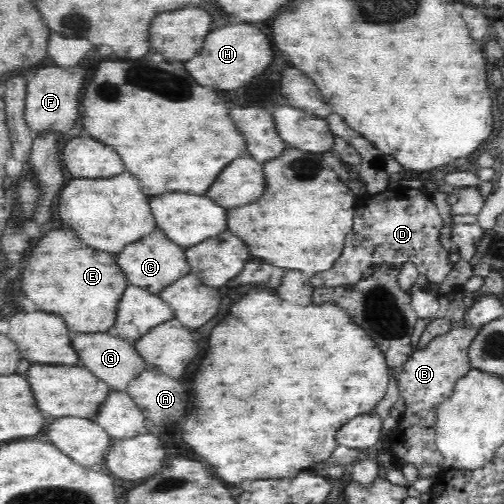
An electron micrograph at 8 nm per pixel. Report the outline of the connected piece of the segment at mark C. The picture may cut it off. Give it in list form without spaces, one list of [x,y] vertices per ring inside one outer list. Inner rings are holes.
[[[156,228],[152,234],[136,240],[136,242],[130,242],[128,246],[124,246],[116,254],[116,264],[124,272],[124,276],[126,276],[126,280],[130,284],[136,284],[136,286],[143,288],[146,292],[156,295],[159,290],[190,272],[188,270],[188,262],[184,260],[186,257],[184,252],[182,252],[183,249],[183,247],[174,244],[169,238],[166,238]]]

